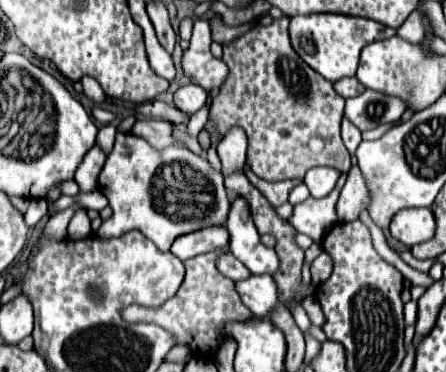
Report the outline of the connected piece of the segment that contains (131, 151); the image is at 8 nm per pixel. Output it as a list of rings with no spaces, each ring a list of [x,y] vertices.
[[[130,132],[116,134],[116,144],[98,176],[98,188],[108,198],[114,214],[102,222],[96,236],[118,238],[130,230],[140,230],[162,252],[168,252],[178,236],[202,226],[222,226],[228,216],[224,176],[206,158],[182,146],[156,150]]]

